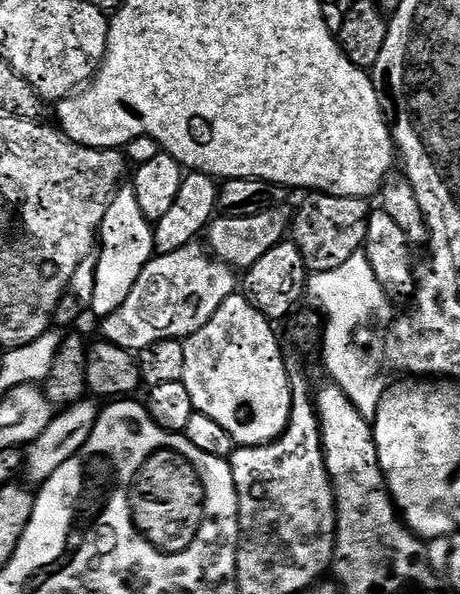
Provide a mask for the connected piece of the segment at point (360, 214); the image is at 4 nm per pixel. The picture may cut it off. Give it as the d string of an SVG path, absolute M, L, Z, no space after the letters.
M310 191L309 196L301 205L291 220L291 239L295 246L299 246L299 254L303 254L303 262L310 273L322 272L323 270L335 270L343 266L351 254L362 251L365 246L367 234L367 222L371 211L370 201L360 196L336 196L326 192Z

